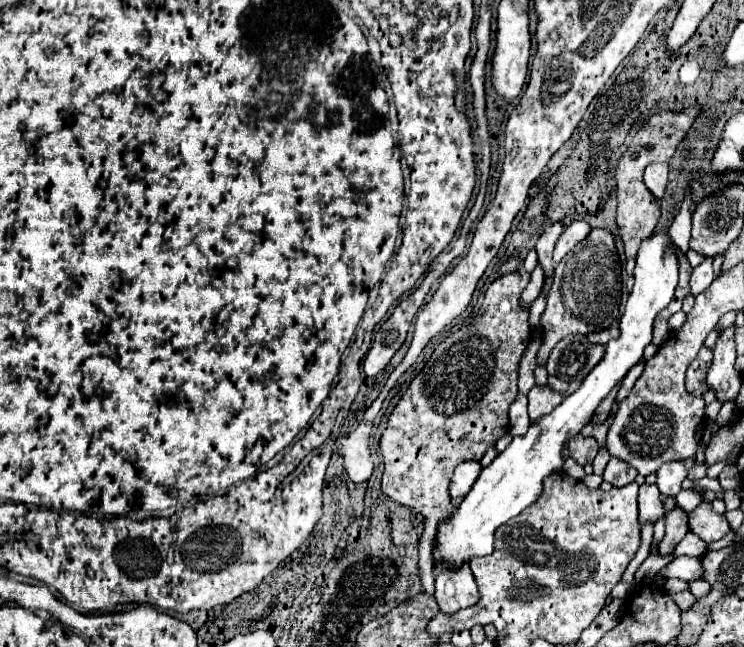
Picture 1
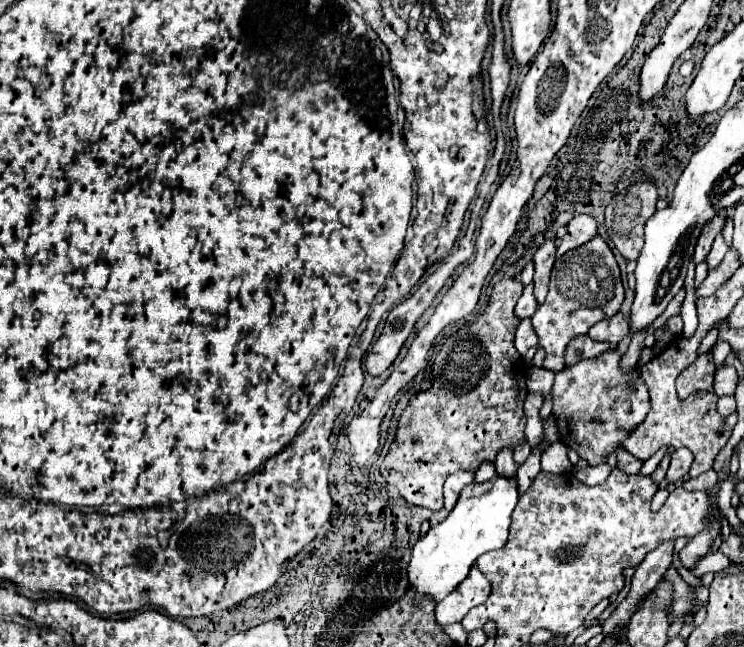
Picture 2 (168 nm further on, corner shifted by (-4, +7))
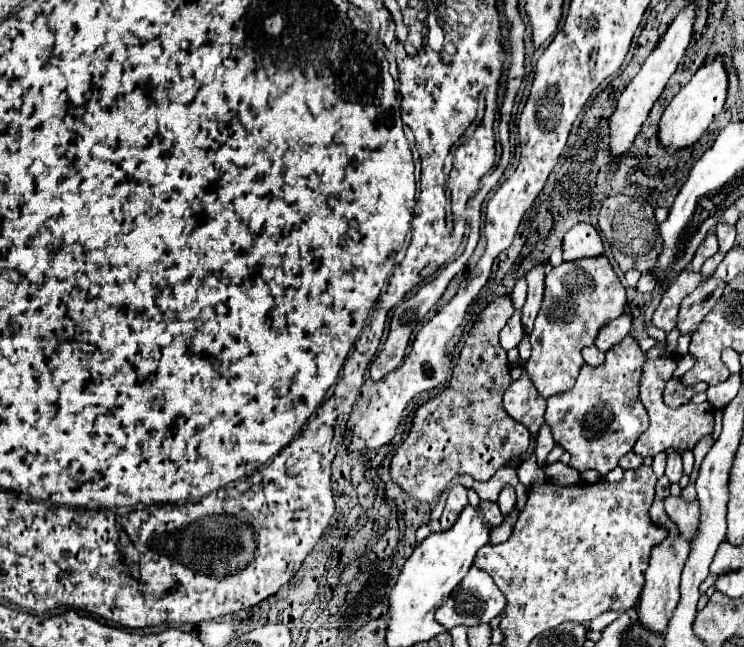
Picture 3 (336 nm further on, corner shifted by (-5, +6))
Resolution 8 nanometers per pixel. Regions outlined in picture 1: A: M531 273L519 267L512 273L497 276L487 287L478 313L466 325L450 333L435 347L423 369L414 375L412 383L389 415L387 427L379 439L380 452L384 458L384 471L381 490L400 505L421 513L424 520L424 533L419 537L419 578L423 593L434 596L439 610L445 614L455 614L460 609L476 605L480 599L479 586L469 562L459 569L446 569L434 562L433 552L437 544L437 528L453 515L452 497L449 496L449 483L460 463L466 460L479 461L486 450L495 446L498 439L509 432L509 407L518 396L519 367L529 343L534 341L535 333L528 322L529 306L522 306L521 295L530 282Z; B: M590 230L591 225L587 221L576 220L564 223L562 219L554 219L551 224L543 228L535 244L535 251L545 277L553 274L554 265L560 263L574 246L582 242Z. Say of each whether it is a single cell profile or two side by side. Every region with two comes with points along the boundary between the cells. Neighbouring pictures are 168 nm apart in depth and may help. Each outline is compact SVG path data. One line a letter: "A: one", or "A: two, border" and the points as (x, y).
A: two, border (438, 565), (434, 574), (434, 595)
B: two, border (566, 223), (552, 249), (552, 262), (554, 264)

